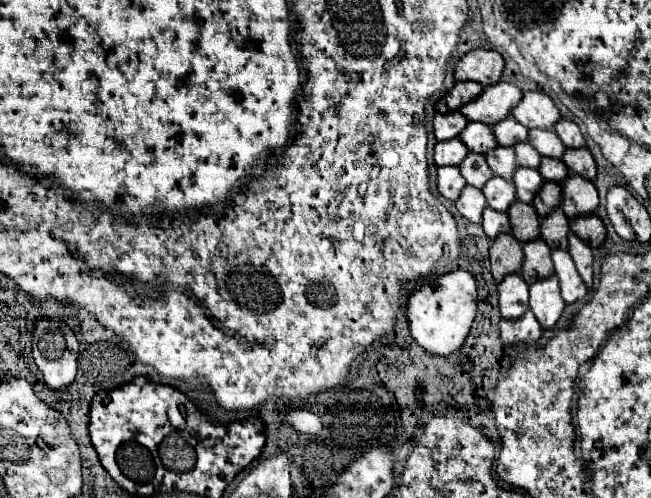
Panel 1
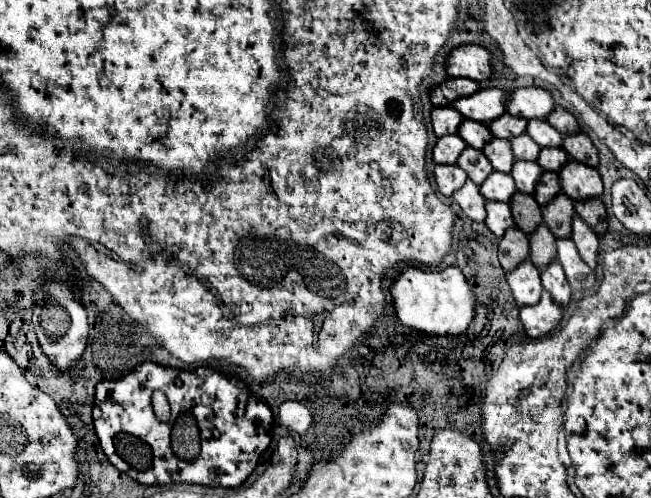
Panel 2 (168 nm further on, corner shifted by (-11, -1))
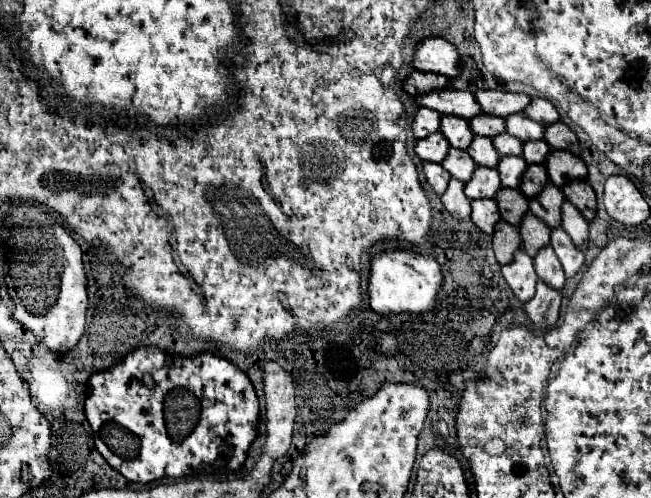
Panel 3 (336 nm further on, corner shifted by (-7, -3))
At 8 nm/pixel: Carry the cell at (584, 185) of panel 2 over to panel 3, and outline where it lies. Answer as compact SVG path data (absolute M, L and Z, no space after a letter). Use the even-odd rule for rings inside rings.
M551 150L547 154L545 168L547 168L549 180L559 188L571 180L587 178L587 166L583 164L583 160L567 150Z

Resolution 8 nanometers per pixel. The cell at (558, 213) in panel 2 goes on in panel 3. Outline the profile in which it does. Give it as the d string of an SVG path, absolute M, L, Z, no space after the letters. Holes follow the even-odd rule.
M545 184L543 192L539 196L529 198L529 212L533 212L537 218L541 218L549 228L557 228L561 224L561 204L565 196L561 188L555 188L555 184Z

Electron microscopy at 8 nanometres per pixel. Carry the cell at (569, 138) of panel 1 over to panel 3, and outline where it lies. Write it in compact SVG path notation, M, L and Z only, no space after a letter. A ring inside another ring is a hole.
M531 98L531 104L523 110L525 116L529 116L531 120L547 126L559 120L559 114L555 110L555 106L547 100L547 98Z

